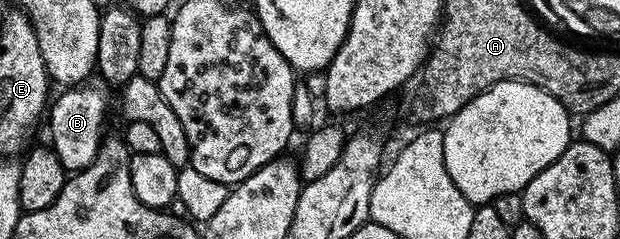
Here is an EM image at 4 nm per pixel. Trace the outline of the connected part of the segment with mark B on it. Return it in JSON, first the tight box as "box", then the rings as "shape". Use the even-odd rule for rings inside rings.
{"box":[46,83,108,175],"shape":[[[85,83],[63,90],[60,98],[51,102],[46,113],[46,125],[48,121],[48,133],[53,151],[62,159],[62,167],[72,175],[80,173],[94,159],[100,150],[100,142],[106,136],[104,120],[108,117],[108,97],[99,89],[99,84]]]}

